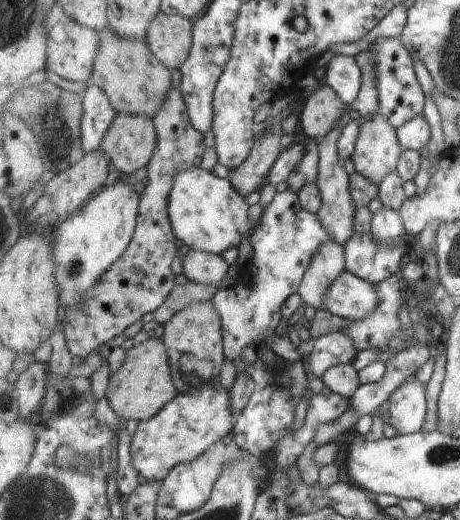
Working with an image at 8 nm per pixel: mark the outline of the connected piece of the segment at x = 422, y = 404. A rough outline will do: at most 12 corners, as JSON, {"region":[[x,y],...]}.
{"region":[[417,376],[389,400],[399,436],[421,433],[427,384]]}

